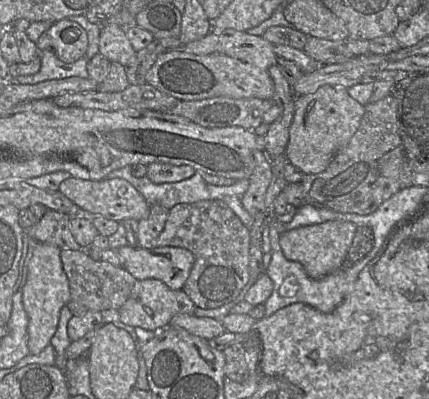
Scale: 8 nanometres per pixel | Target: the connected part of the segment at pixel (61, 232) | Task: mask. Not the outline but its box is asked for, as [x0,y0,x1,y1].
[25,210,83,250]

